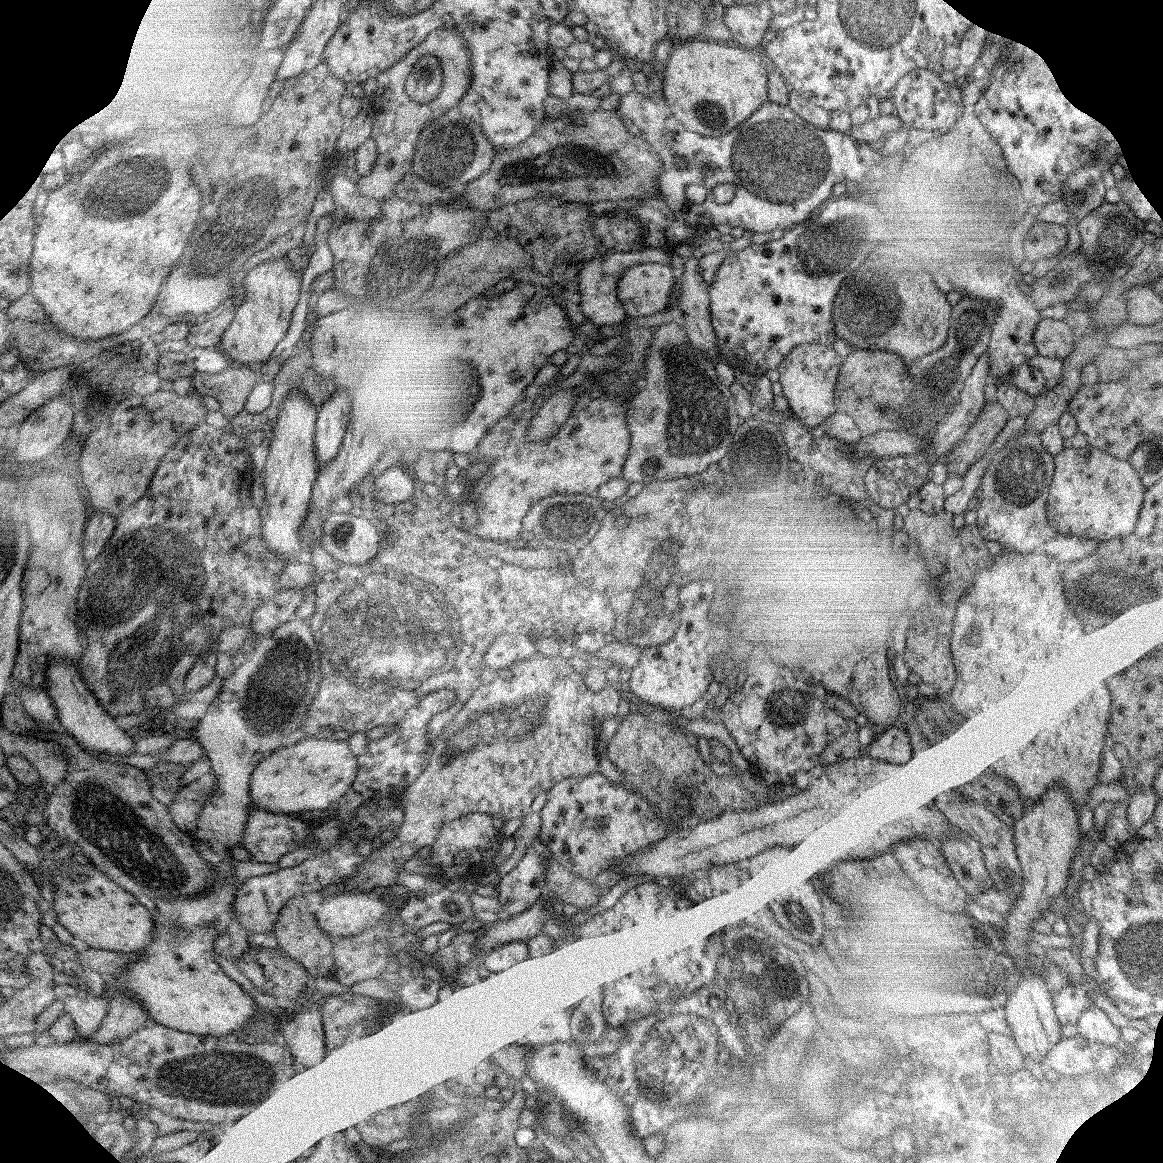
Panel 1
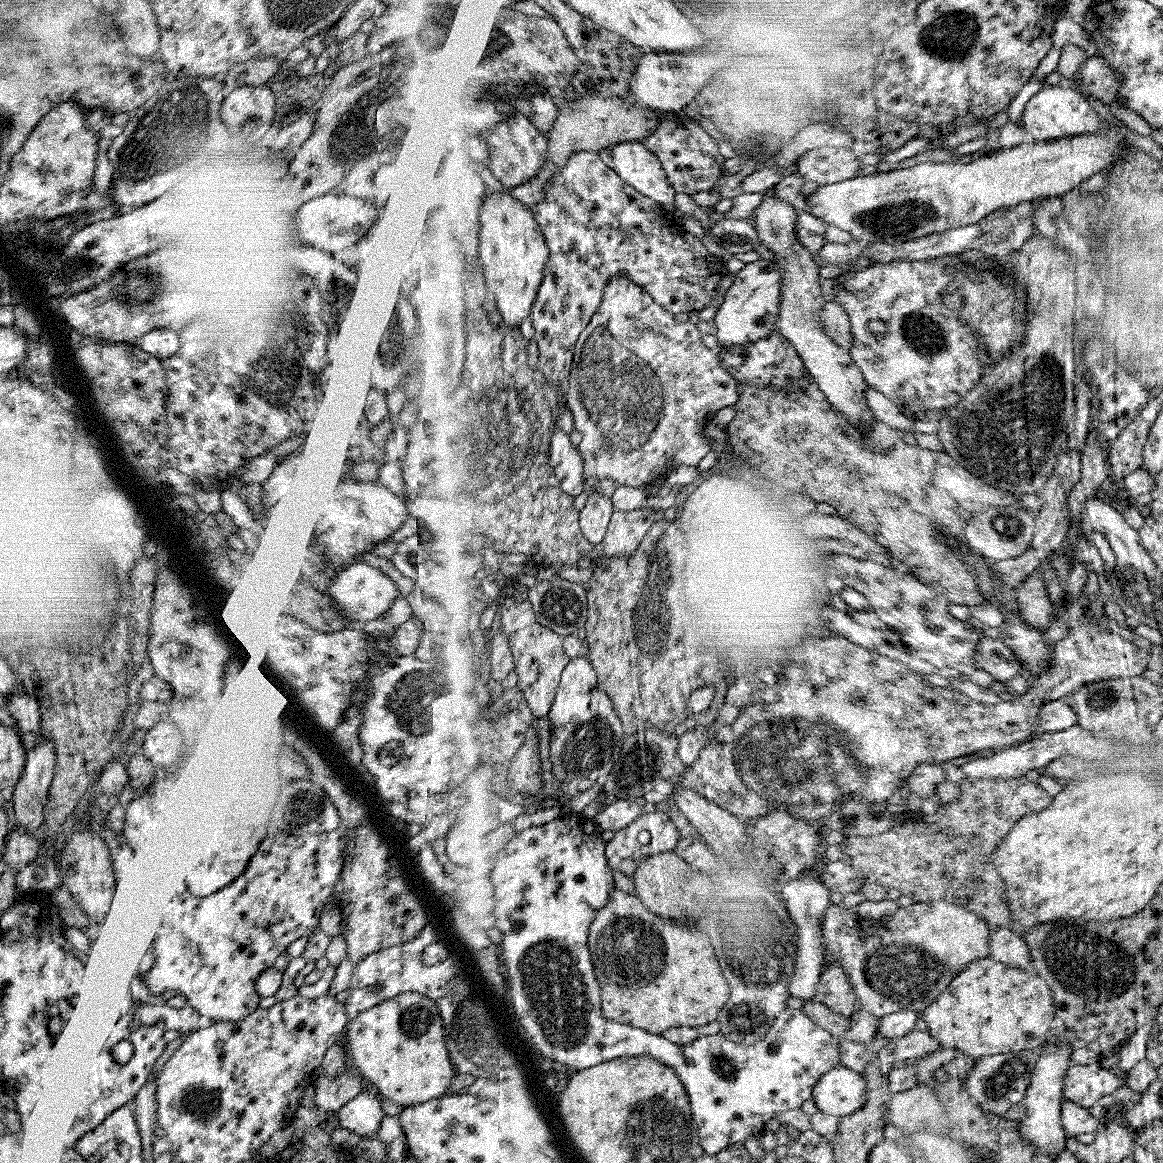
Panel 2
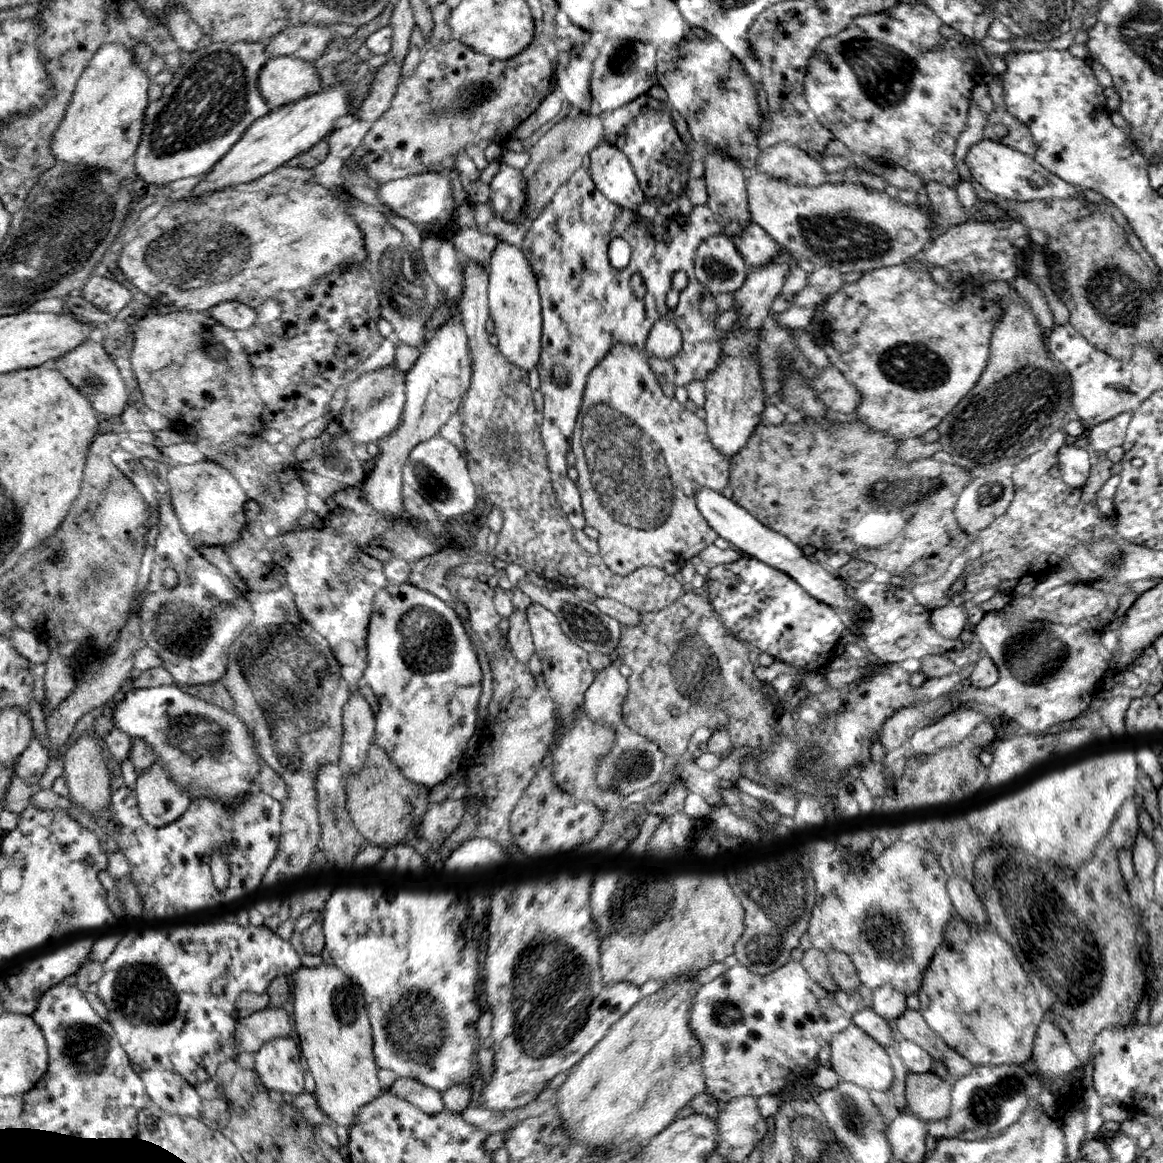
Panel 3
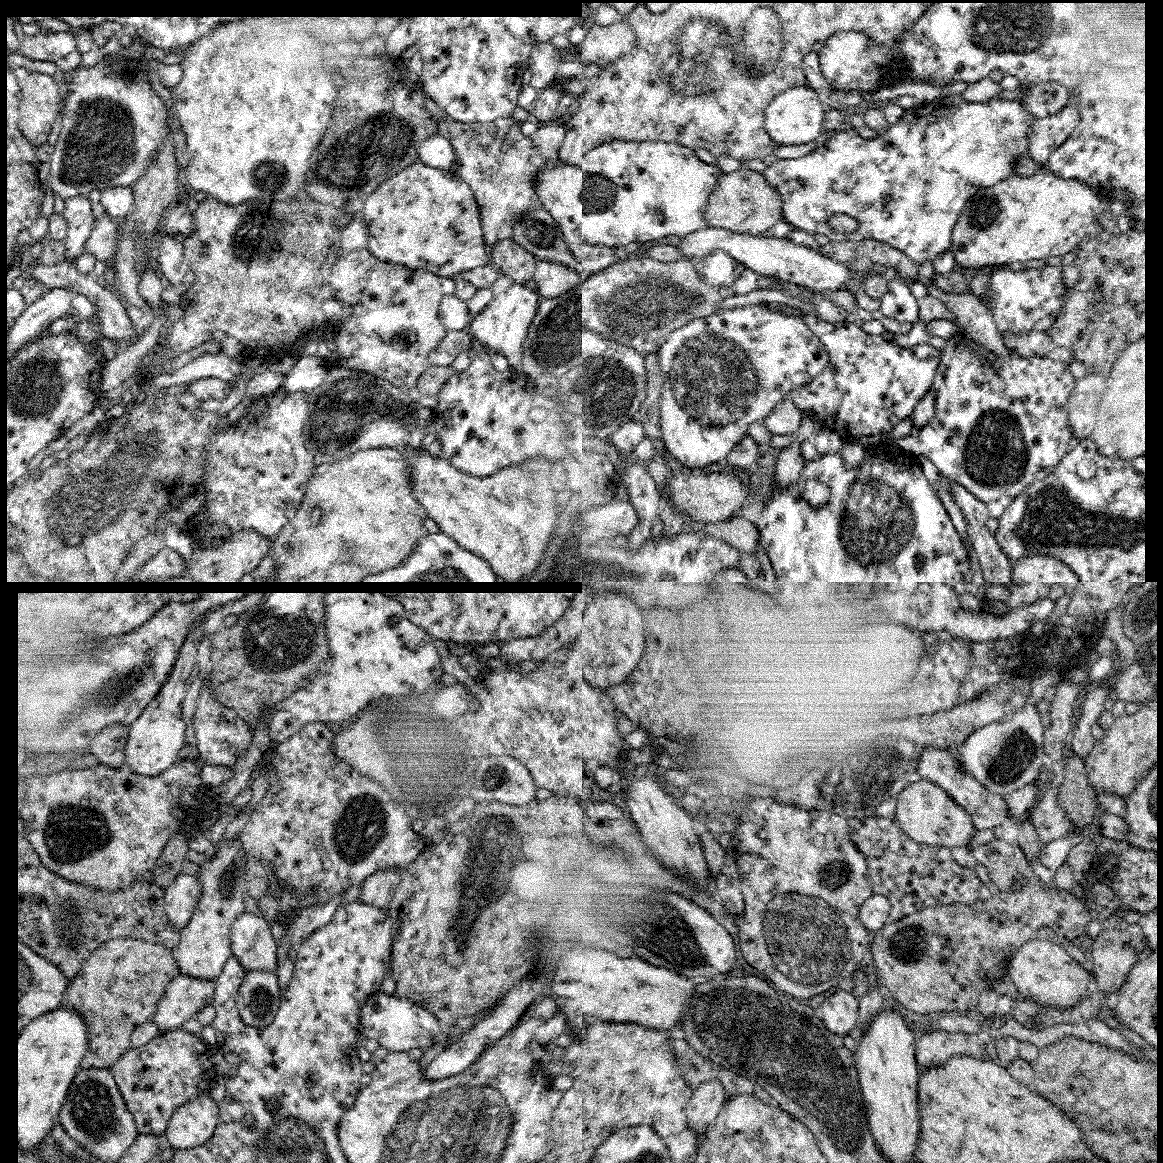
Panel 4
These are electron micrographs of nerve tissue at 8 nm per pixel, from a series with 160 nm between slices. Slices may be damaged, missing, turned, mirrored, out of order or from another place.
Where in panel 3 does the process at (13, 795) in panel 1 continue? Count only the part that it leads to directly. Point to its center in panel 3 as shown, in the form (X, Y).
(288, 82)

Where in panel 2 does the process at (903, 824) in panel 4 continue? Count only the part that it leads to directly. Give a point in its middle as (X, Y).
(364, 512)

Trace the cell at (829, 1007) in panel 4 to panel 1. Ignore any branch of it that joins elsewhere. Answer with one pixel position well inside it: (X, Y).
(42, 432)

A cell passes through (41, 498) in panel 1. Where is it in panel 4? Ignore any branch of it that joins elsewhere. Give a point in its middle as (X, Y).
(803, 872)

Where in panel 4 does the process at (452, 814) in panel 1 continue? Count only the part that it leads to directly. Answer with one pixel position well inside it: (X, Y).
(457, 1139)

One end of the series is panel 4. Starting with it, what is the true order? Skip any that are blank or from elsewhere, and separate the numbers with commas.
4, 3, 2, 1

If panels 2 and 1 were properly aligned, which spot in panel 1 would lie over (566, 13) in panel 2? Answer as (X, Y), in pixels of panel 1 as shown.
(204, 956)

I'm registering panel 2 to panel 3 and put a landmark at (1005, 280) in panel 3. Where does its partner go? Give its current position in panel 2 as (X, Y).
(1038, 253)

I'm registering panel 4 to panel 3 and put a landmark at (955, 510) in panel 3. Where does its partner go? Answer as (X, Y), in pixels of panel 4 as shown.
(522, 806)

